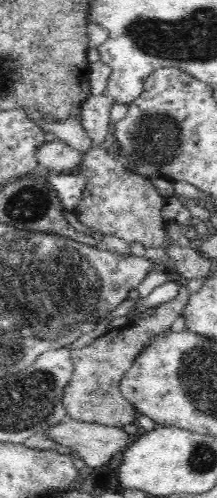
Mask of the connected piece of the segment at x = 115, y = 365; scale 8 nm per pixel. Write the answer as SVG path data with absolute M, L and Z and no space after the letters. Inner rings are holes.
M179 281L178 296L169 303L158 306L153 315L142 318L134 324L127 323L118 328L110 328L90 344L72 350L75 369L63 396L69 420L74 419L112 427L124 427L130 422L137 422L138 412L121 395L120 384L125 372L132 366L134 358L146 348L146 344L150 342L154 334L170 327L187 307L191 292L188 291L183 281Z

